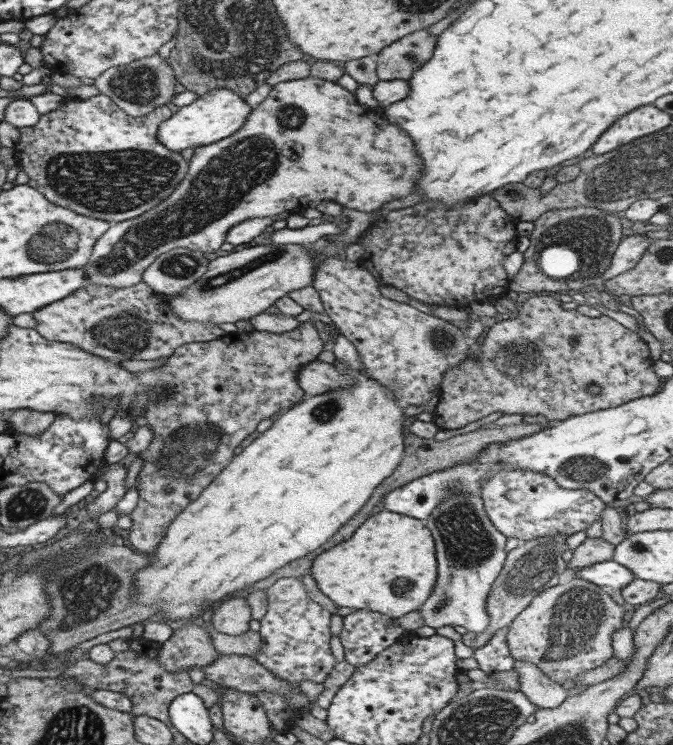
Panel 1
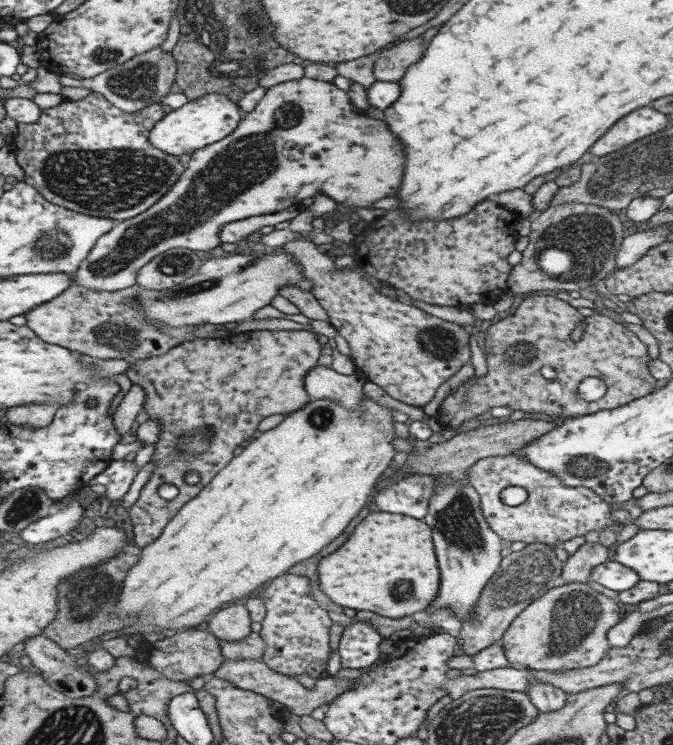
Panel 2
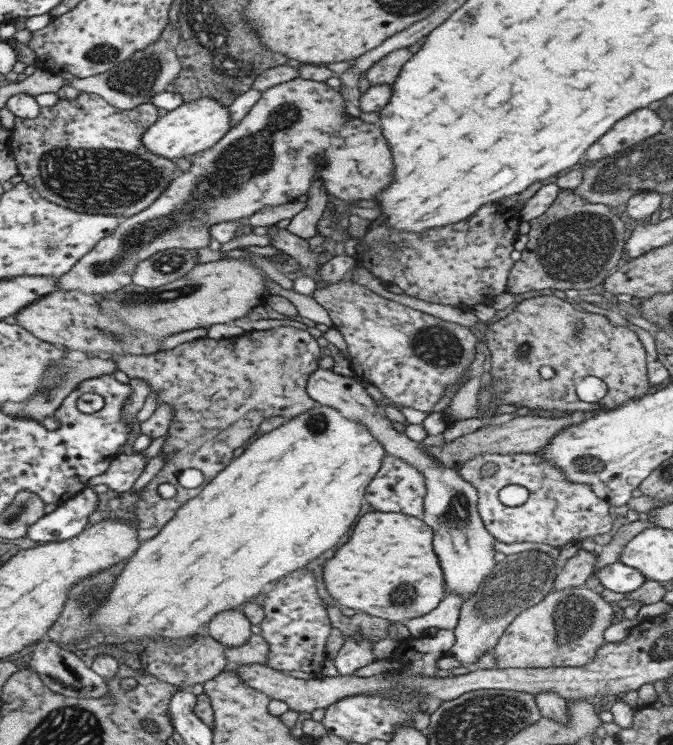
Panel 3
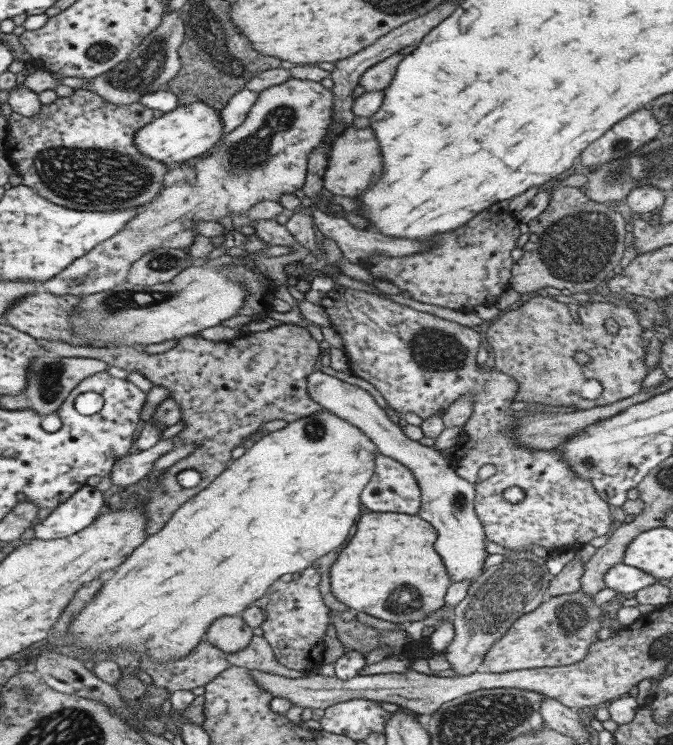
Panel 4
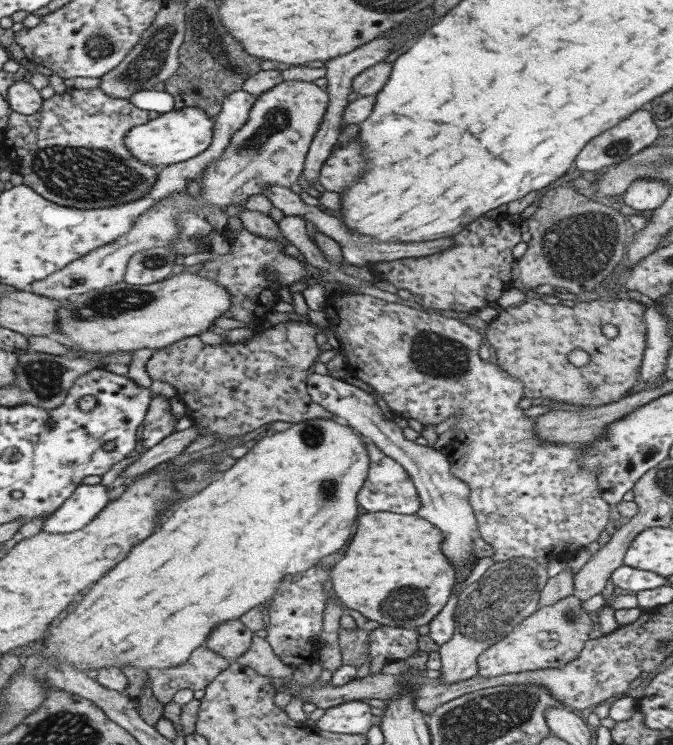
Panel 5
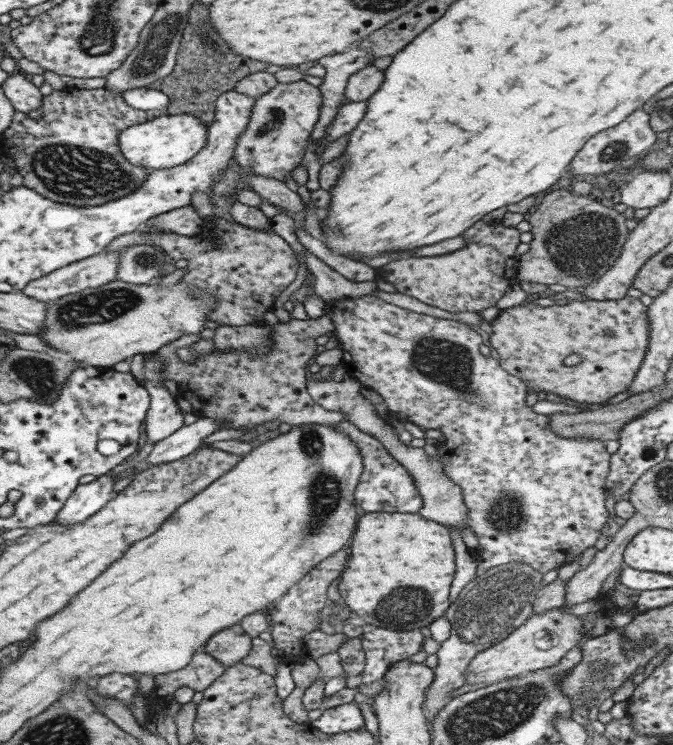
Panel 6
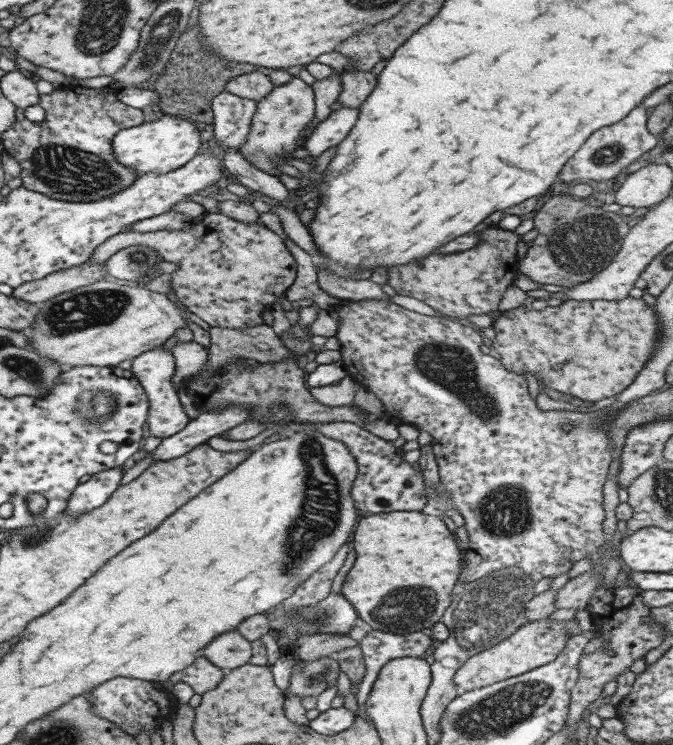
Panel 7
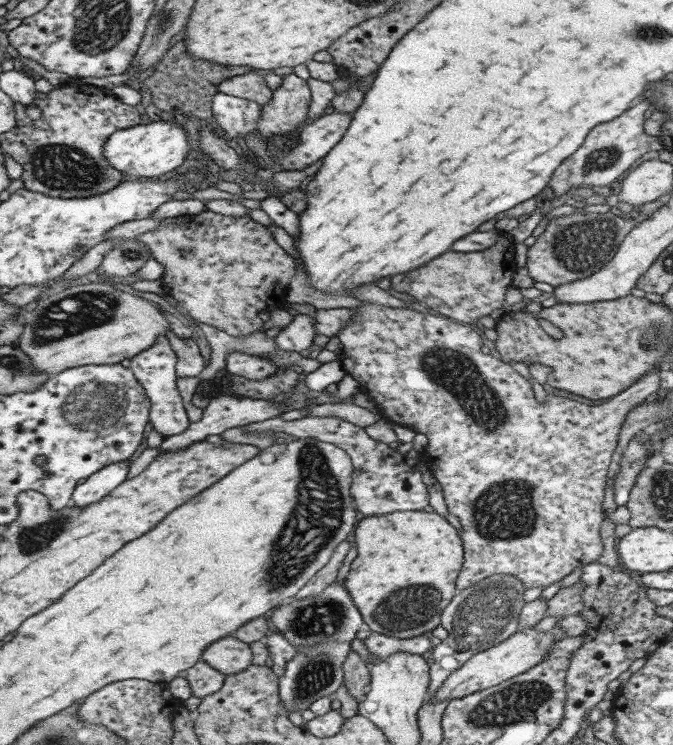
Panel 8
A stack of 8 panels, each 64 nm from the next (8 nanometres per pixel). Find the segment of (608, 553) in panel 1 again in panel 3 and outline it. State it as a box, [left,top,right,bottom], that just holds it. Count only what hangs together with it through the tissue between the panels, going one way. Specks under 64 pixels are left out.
[552,549,597,590]

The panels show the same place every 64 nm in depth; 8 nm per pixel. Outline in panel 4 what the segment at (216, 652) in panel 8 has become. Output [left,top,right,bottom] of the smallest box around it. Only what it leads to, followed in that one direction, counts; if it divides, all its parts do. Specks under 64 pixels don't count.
[203,614,251,654]

